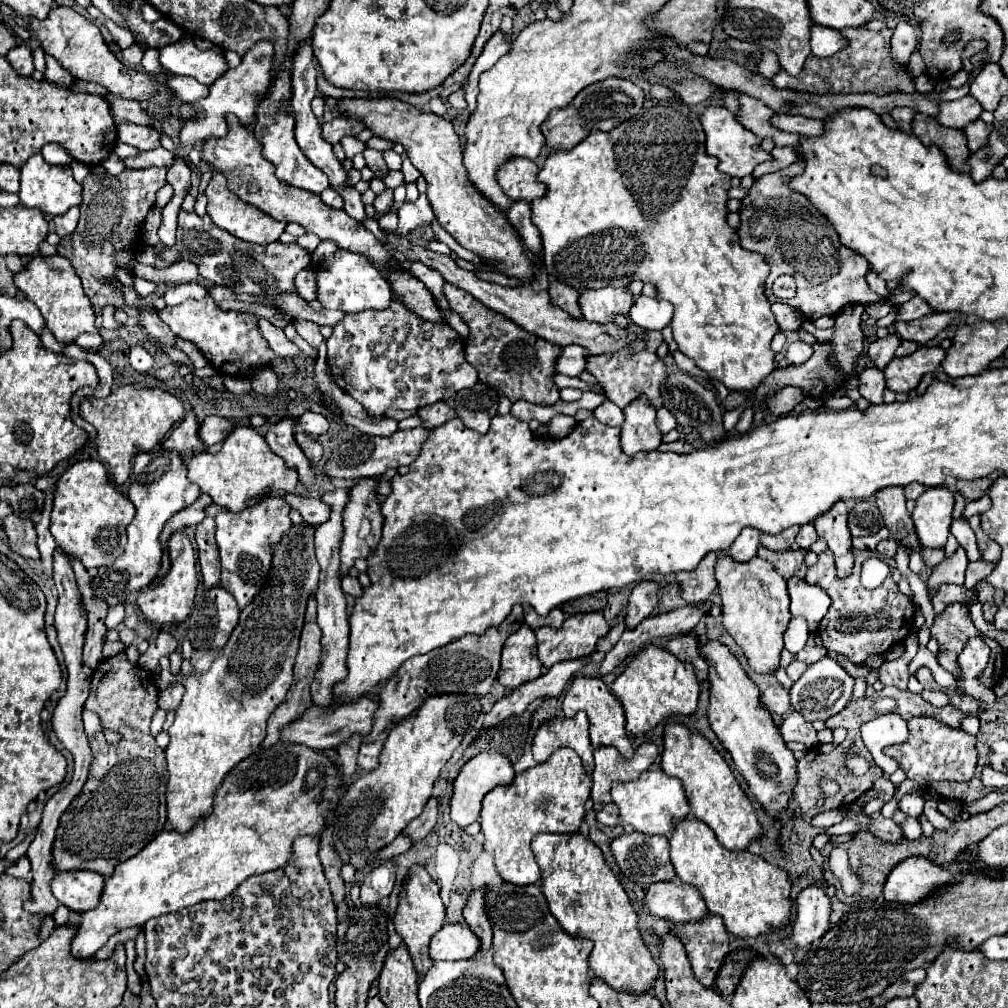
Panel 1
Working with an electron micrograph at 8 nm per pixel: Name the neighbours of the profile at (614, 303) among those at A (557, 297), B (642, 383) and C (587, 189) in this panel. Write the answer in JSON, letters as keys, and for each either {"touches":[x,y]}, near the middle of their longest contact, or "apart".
{"A":{"touches":[579,306]},"B":{"touches":[618,313]},"C":{"touches":[604,286]}}

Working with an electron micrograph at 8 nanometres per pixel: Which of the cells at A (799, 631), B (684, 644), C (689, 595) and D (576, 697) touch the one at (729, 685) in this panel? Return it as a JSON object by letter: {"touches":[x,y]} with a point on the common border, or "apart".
{"A":"apart","B":{"touches":[705,659]},"C":"apart","D":"apart"}

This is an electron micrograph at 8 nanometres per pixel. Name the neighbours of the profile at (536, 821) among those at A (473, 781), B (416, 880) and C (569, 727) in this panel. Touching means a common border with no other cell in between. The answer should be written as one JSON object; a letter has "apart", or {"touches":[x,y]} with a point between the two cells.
{"A":{"touches":[490,790]},"B":"apart","C":{"touches":[574,752]}}

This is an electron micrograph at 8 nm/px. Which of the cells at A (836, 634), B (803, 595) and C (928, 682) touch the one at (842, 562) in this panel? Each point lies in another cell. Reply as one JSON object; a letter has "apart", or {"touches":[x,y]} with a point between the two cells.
{"A":{"touches":[836,565]},"B":"apart","C":"apart"}

